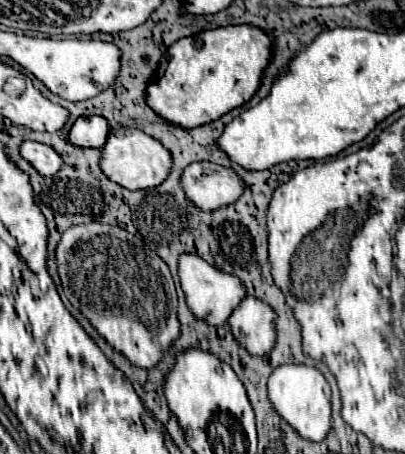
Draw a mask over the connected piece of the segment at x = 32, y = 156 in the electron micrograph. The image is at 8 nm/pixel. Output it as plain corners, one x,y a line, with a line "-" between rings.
23,141
19,145
19,153
43,177
51,177
51,175
55,175
61,169
61,157
51,147
43,145
43,143

